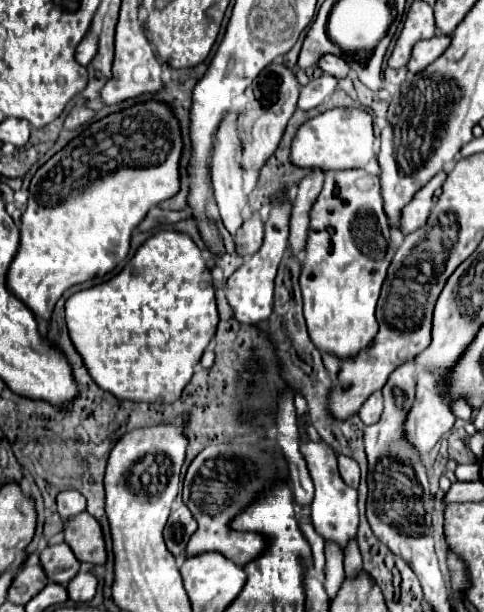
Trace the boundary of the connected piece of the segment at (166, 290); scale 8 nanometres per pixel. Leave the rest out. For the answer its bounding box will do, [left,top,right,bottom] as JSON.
[65,231,217,403]

